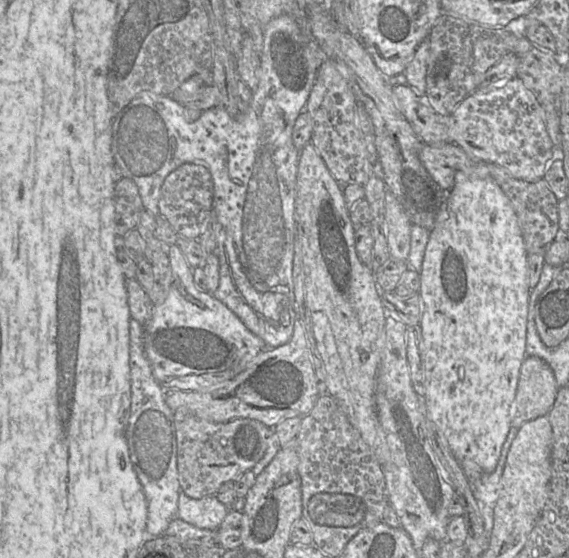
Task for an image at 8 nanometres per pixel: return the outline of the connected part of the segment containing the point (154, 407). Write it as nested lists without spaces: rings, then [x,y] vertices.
[[[132,317],[129,334],[131,409],[126,428],[126,442],[133,469],[147,500],[147,536],[163,535],[174,518],[201,529],[217,531],[228,513],[228,507],[215,495],[194,499],[181,490],[177,465],[175,412],[166,403],[165,390],[153,376],[144,350],[143,326]]]

